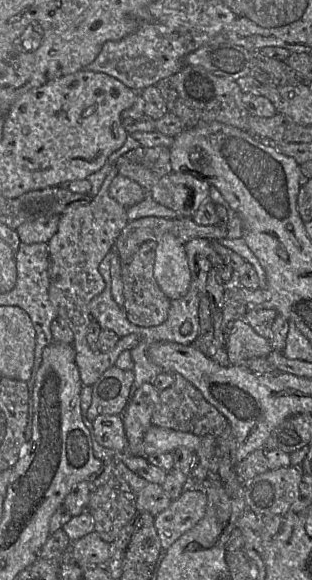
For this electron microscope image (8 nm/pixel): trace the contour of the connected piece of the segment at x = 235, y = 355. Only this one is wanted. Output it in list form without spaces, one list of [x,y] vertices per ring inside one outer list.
[[[242,318],[234,322],[226,338],[226,351],[229,363],[237,364],[247,359],[266,357],[272,348],[270,342],[257,334]]]

